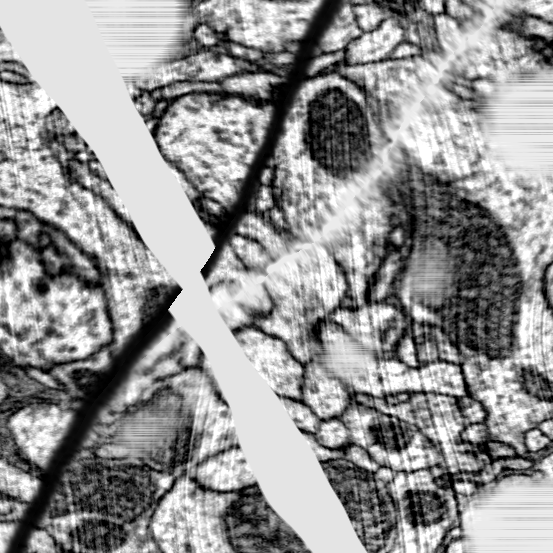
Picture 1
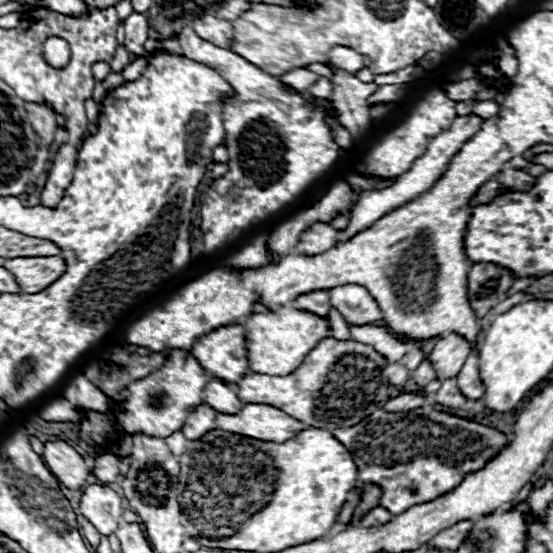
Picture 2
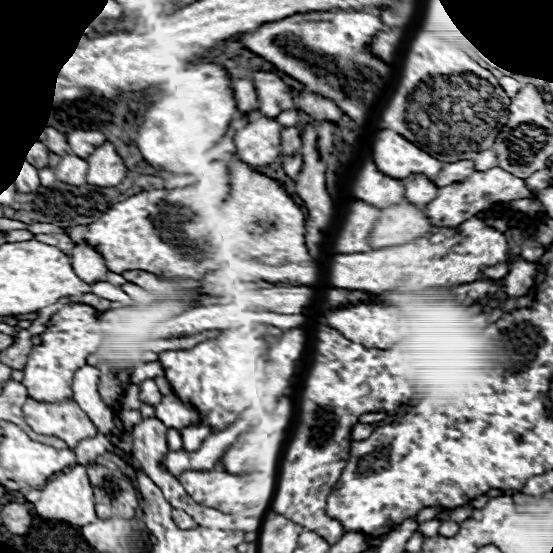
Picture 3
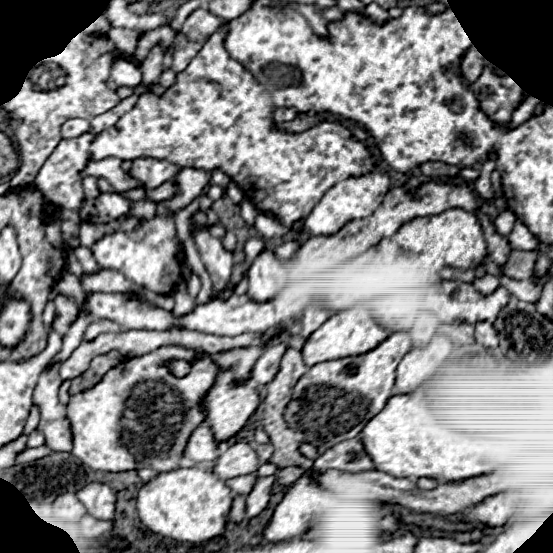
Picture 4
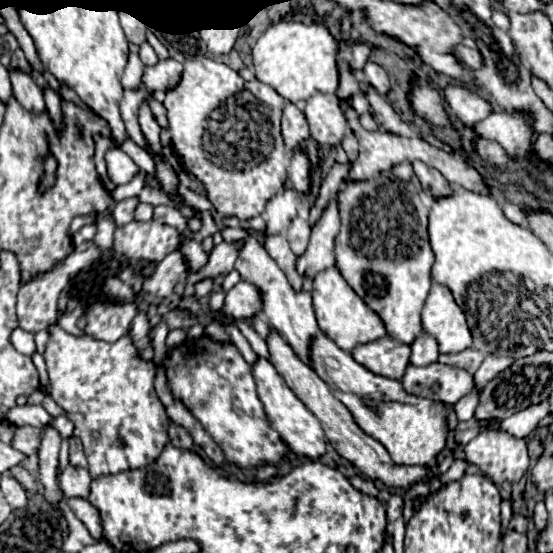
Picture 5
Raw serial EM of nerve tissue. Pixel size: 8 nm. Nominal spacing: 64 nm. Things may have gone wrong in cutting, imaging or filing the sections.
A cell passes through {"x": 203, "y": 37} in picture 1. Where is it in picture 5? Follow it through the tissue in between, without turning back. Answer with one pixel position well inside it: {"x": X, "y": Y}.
{"x": 23, "y": 341}

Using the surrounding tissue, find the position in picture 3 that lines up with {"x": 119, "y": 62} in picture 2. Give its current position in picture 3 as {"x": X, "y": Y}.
{"x": 424, "y": 529}

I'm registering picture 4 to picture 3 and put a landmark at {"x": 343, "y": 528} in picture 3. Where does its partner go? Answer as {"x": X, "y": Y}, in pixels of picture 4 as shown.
{"x": 239, "y": 26}

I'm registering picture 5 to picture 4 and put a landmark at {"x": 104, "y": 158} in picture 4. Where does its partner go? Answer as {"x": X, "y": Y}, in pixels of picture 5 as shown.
{"x": 59, "y": 321}

